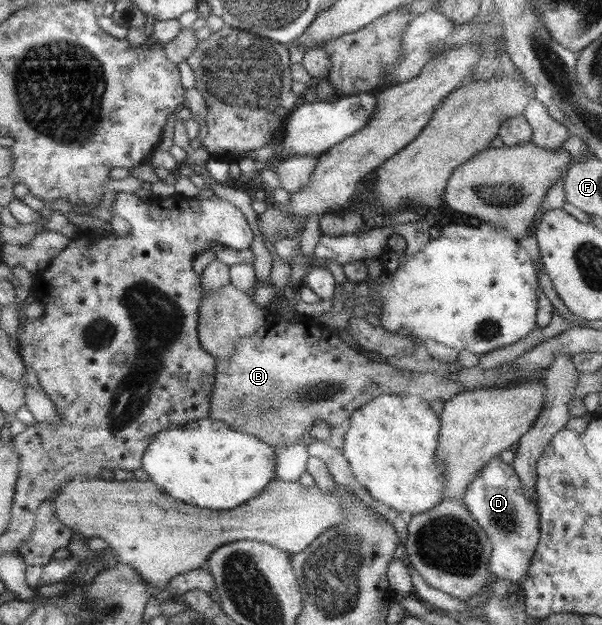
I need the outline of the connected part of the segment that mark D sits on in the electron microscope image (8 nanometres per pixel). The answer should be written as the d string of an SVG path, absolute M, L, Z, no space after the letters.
M500 457L493 458L481 471L464 494L465 506L475 520L487 531L493 542L491 572L497 580L521 583L530 571L539 546L539 509L526 494L522 479L512 464L505 464Z

